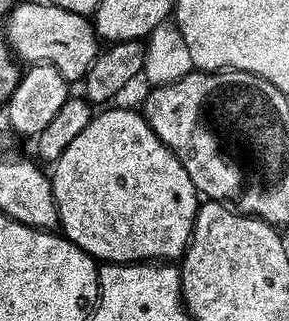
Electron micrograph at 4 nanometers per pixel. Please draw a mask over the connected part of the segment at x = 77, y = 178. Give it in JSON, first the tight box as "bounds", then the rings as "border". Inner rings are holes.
{"bounds":[50,109,201,263],"border":[[[107,109],[104,113],[96,112],[91,122],[67,147],[62,155],[53,162],[50,170],[51,190],[55,206],[59,212],[58,228],[62,236],[66,237],[72,245],[81,247],[99,263],[134,263],[137,261],[154,262],[156,259],[179,259],[187,252],[187,244],[191,241],[191,232],[195,226],[195,216],[201,204],[200,194],[195,188],[193,179],[189,179],[189,171],[185,171],[182,165],[165,143],[149,127],[149,123],[143,118],[142,112],[131,109]]]}

